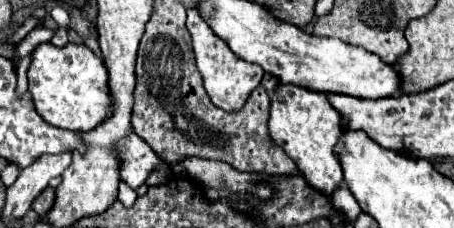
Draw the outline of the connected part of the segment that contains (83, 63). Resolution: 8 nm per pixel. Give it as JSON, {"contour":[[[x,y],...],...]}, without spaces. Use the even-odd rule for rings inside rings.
{"contour":[[[41,43],[33,49],[33,61],[29,67],[29,93],[33,95],[37,113],[51,123],[53,127],[61,127],[61,129],[69,129],[69,131],[79,131],[79,133],[87,133],[91,129],[95,129],[97,125],[101,125],[105,119],[109,119],[113,115],[113,101],[109,95],[109,73],[107,67],[103,63],[101,57],[97,57],[87,45],[77,45],[77,43],[67,43],[65,47],[55,47],[51,43]]]}

